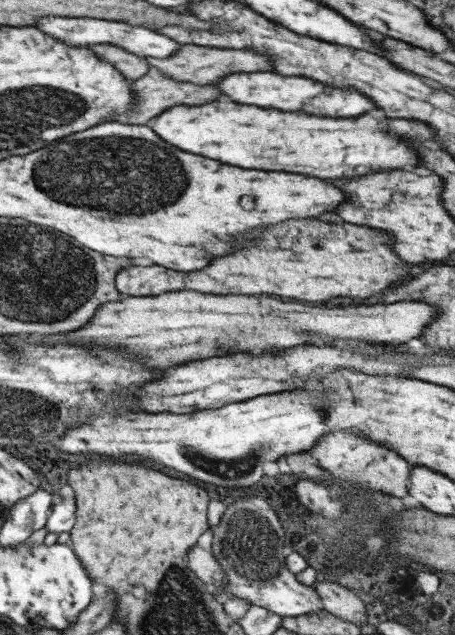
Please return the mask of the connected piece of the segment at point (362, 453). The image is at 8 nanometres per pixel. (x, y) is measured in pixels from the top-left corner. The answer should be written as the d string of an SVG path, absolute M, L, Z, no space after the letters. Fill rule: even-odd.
M339 430L329 432L319 439L319 443L307 449L305 454L311 454L322 471L329 472L335 480L351 484L361 490L373 490L387 496L402 499L408 494L410 472L412 466L403 460L397 452L389 450L387 446L381 446L375 440L369 440L367 436L353 434L353 430Z

